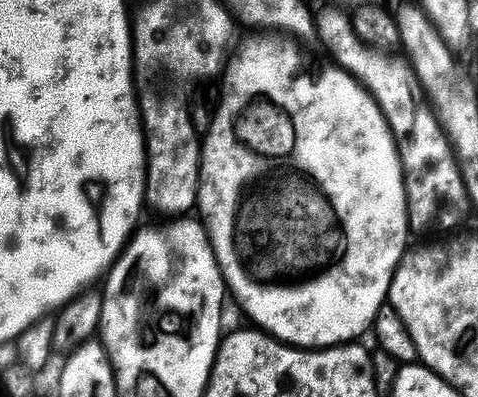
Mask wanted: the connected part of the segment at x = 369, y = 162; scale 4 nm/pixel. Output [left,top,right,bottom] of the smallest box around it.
[197,41,409,351]

